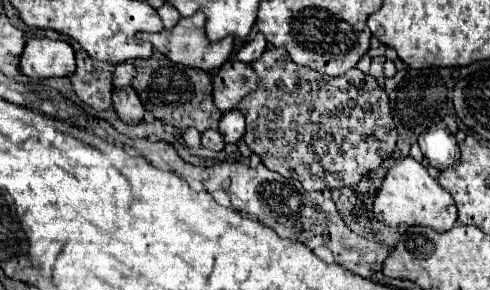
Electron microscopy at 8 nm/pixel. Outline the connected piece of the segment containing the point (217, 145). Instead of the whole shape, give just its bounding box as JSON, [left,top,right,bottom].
[202,130,224,150]

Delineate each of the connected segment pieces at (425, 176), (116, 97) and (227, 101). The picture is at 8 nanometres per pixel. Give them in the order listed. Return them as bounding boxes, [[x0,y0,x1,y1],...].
[[374,156,456,232],[112,86,144,124],[214,60,258,112]]

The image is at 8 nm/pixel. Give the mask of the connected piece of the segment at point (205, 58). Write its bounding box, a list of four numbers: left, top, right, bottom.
[136,12,234,72]

